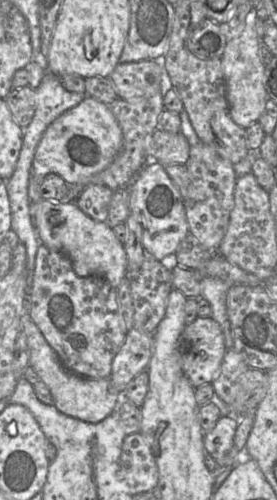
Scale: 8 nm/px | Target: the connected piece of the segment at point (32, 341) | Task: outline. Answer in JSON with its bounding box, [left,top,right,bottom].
[21,313,120,423]

